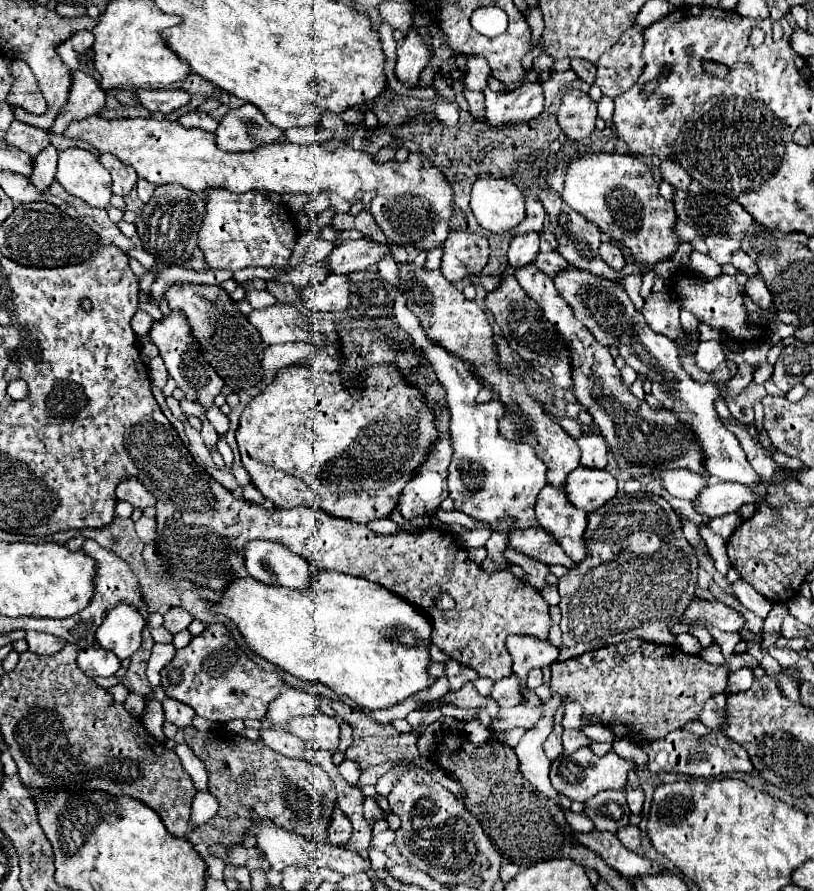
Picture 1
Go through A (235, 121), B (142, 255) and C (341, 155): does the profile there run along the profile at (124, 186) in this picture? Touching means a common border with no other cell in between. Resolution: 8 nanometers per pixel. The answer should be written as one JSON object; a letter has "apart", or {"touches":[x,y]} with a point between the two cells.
{"A":"apart","B":"apart","C":{"touches":[122,162]}}

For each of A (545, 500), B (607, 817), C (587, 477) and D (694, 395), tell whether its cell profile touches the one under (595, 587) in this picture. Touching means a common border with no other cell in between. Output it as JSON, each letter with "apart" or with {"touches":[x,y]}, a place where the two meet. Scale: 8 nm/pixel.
{"A":{"touches":[584,540]},"B":"apart","C":{"touches":[604,504]},"D":"apart"}

